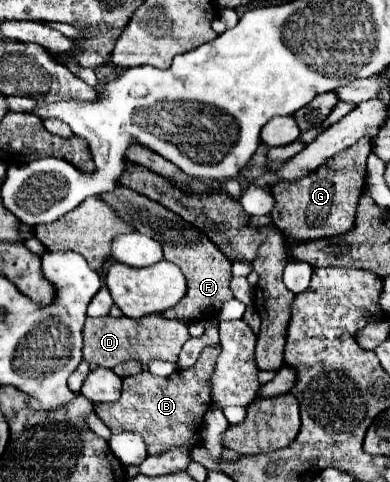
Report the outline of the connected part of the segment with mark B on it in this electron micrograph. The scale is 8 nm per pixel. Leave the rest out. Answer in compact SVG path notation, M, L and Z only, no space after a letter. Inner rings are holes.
M210 346L202 352L196 366L188 370L176 370L166 378L154 376L148 370L128 376L124 378L120 400L114 404L96 404L94 412L114 434L122 430L140 432L150 456L160 456L182 446L188 446L188 450L192 450L192 446L198 440L204 414L212 404L208 378L214 372L218 354L220 346Z

